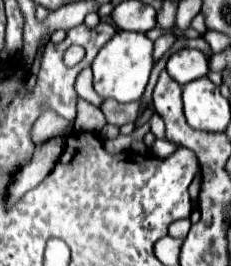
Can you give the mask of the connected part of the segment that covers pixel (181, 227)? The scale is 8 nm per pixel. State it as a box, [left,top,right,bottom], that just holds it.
[169,220,191,240]

